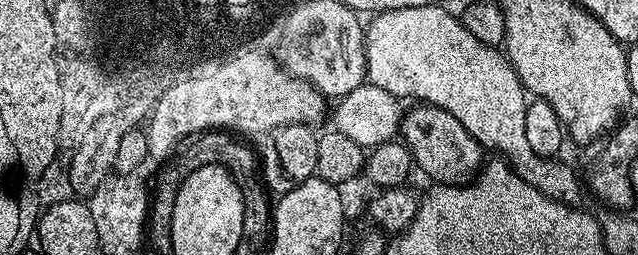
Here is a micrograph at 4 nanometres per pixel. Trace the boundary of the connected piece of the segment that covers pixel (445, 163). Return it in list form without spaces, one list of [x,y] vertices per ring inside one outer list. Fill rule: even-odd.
[[[418,103],[410,112],[408,109],[404,113],[399,136],[413,156],[414,165],[422,168],[438,185],[465,186],[482,171],[481,143],[465,129],[459,118],[455,118],[455,114],[447,114],[447,110],[436,108],[434,104]]]

